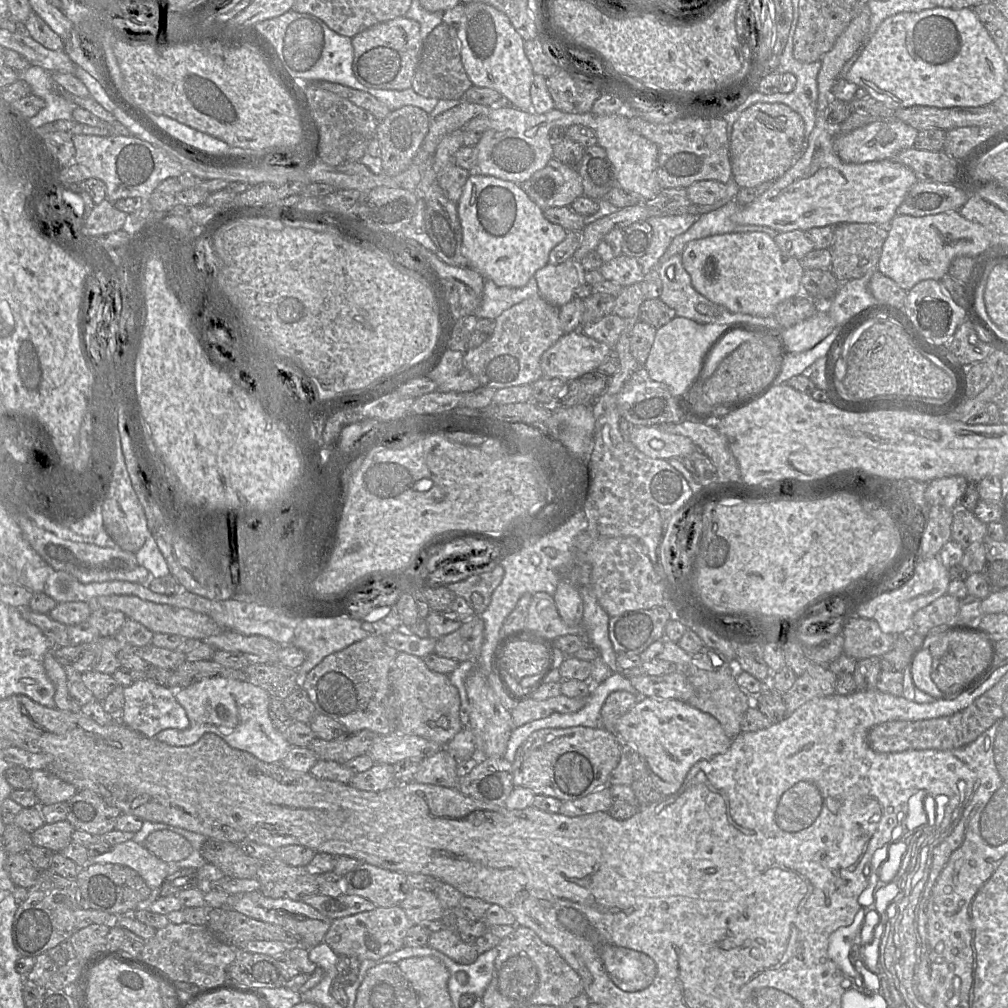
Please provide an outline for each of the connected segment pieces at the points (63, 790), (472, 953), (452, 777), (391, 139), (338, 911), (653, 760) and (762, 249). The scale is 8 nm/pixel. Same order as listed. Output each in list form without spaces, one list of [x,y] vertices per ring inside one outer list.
[[[48,770],[30,772],[32,790],[39,801],[39,806],[68,802],[79,791],[75,786],[63,781]]]
[[[448,929],[431,933],[428,946],[442,952],[462,965],[472,964],[479,955],[475,943],[464,942],[460,938],[459,933]]]
[[[440,749],[434,755],[424,758],[413,781],[448,788],[458,788],[460,777],[457,773],[459,763],[446,750]]]
[[[404,106],[393,110],[379,123],[376,137],[381,144],[383,171],[390,176],[409,168],[421,147],[431,118],[423,109]]]
[[[315,894],[305,901],[325,917],[335,920],[376,908],[371,901],[357,895],[341,894],[336,897]]]
[[[640,697],[634,707],[618,720],[616,734],[623,744],[635,747],[647,774],[663,796],[675,794],[697,762],[726,753],[732,744],[732,739],[712,715],[687,702],[653,697]]]
[[[732,232],[692,240],[683,249],[681,260],[693,287],[700,294],[732,312],[759,317],[774,316],[780,302],[799,294],[805,271],[800,260],[786,256],[774,239],[764,232]]]

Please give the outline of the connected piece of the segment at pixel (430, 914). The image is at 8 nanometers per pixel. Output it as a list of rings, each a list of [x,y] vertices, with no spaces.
[[[412,889],[399,905],[413,925],[440,920],[444,911],[435,892],[429,890]]]

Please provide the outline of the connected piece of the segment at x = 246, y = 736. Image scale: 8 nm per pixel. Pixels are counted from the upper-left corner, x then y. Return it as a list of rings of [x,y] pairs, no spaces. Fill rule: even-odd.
[[[225,677],[202,679],[188,687],[176,689],[175,697],[186,711],[189,727],[185,730],[163,730],[155,737],[158,741],[184,747],[195,744],[206,733],[214,733],[230,747],[249,752],[265,763],[279,763],[291,747],[270,719],[271,696],[248,681]]]

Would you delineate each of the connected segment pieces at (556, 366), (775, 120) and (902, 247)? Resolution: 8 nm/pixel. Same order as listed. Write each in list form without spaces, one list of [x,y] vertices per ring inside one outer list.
[[[581,330],[564,334],[540,358],[543,376],[572,381],[597,368],[614,349],[588,337]]]
[[[755,103],[742,112],[730,137],[732,178],[738,187],[754,188],[782,177],[805,149],[802,117],[782,103]]]
[[[959,211],[934,215],[911,216],[896,214],[887,227],[888,236],[883,244],[877,270],[909,291],[922,280],[940,280],[948,273],[953,259],[969,256],[981,260],[990,247],[989,233],[983,225],[964,218]]]

